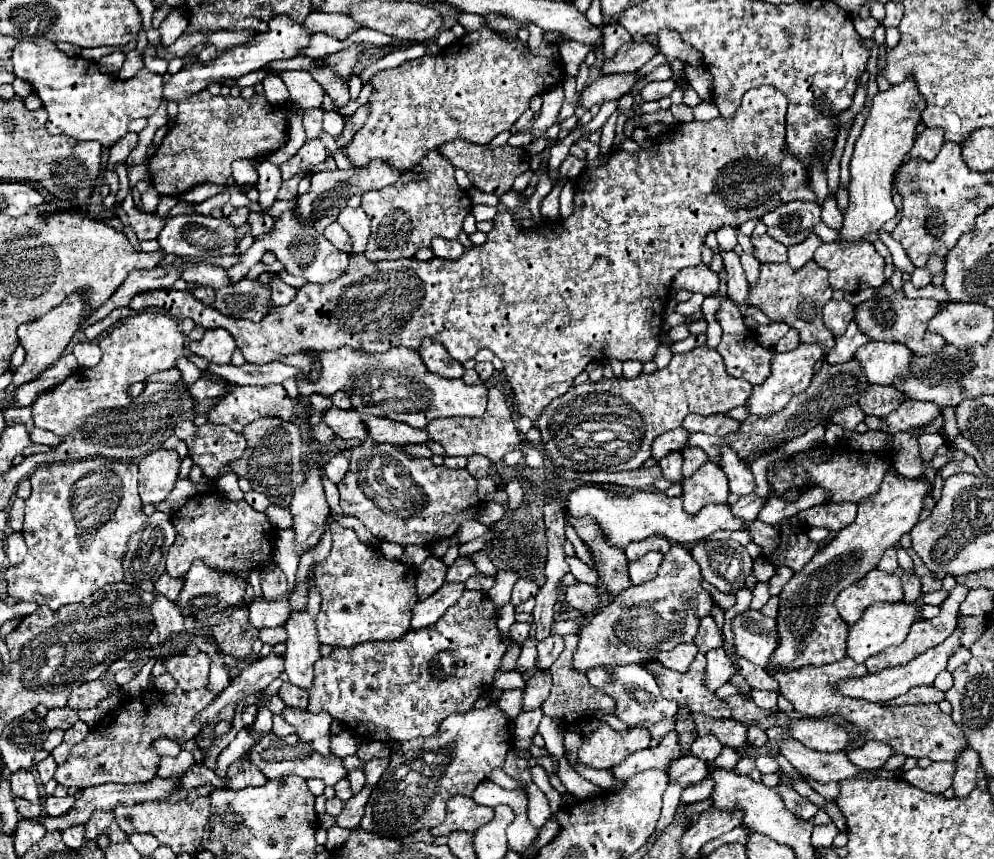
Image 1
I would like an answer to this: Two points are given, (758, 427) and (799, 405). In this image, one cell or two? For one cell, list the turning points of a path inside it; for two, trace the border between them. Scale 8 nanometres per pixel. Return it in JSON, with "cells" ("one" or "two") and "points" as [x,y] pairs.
{"cells":"one","points":[[781,424]]}

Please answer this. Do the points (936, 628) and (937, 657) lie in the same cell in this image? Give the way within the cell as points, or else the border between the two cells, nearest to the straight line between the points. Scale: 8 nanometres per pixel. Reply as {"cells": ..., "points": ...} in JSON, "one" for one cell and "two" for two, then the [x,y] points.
{"cells":"two","points":[[868,673],[875,674],[886,668],[908,664],[908,662],[917,658],[926,650],[942,644],[960,626]]}

